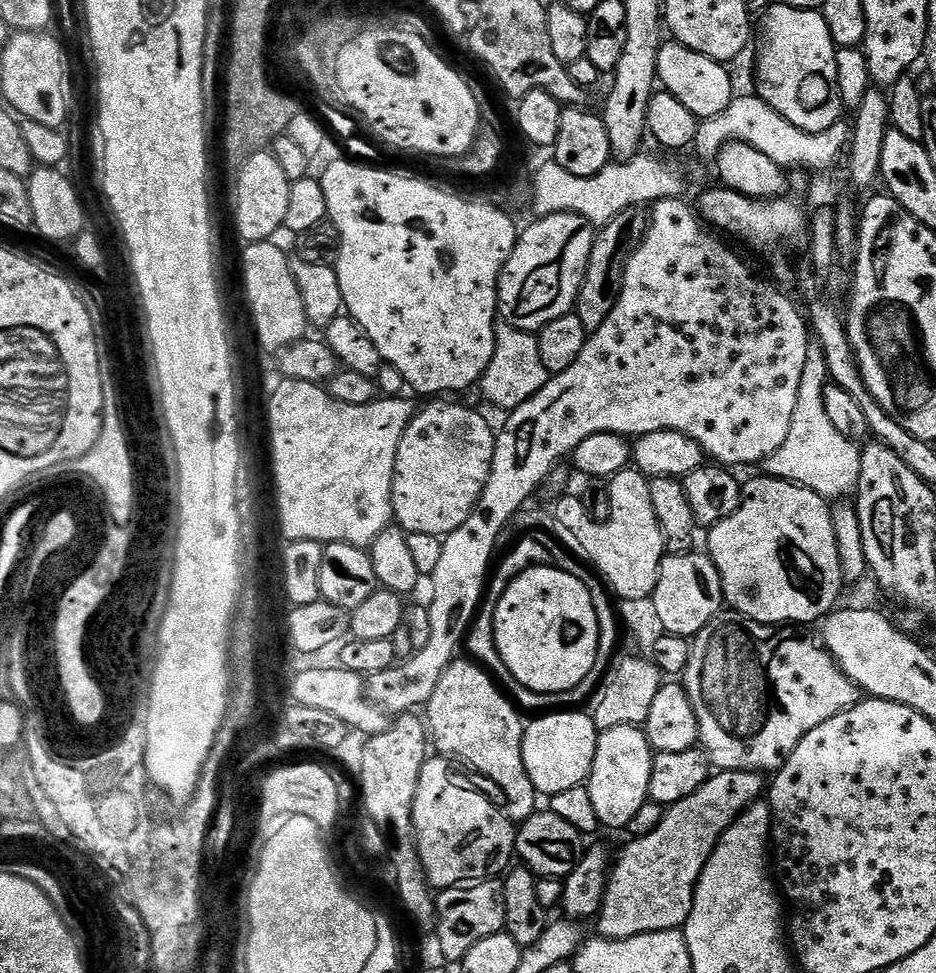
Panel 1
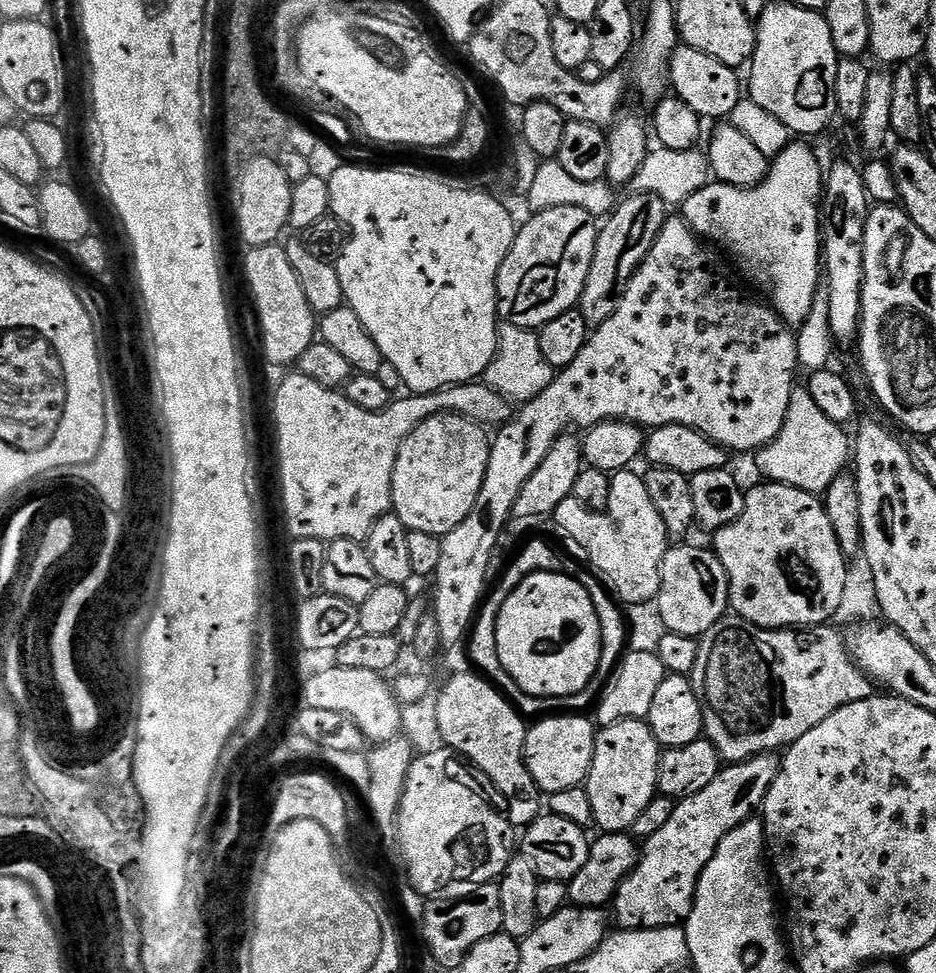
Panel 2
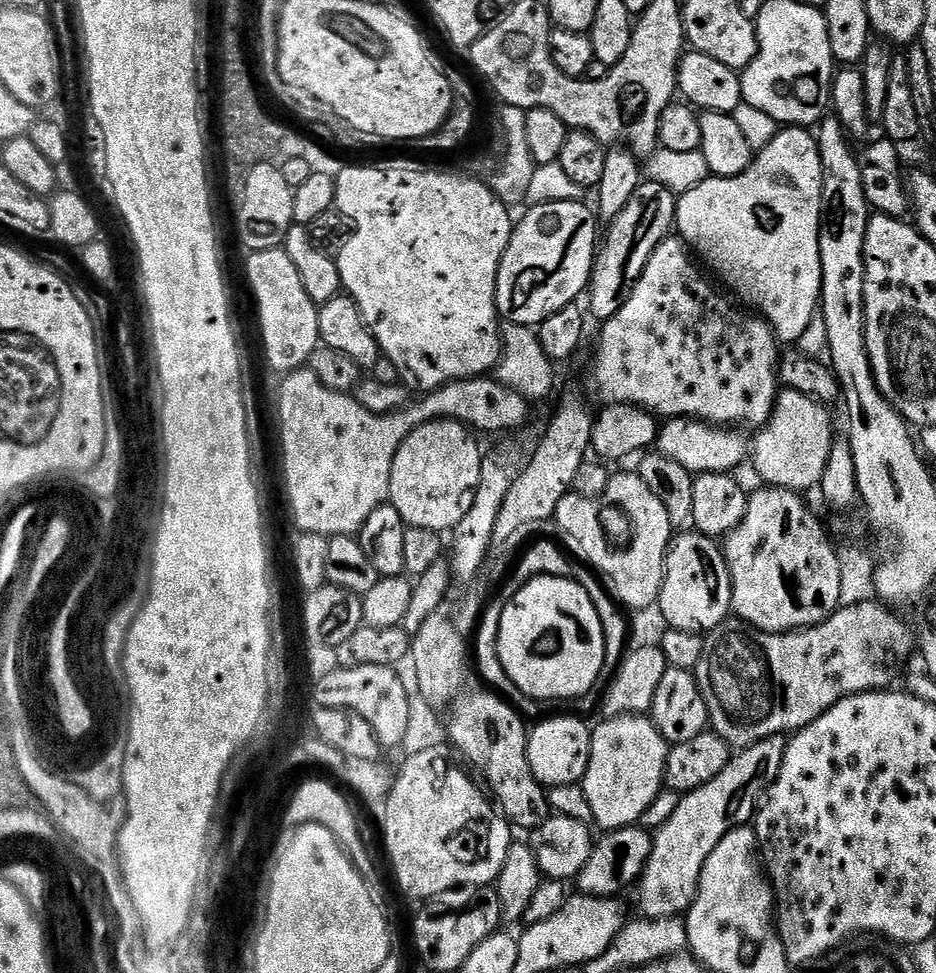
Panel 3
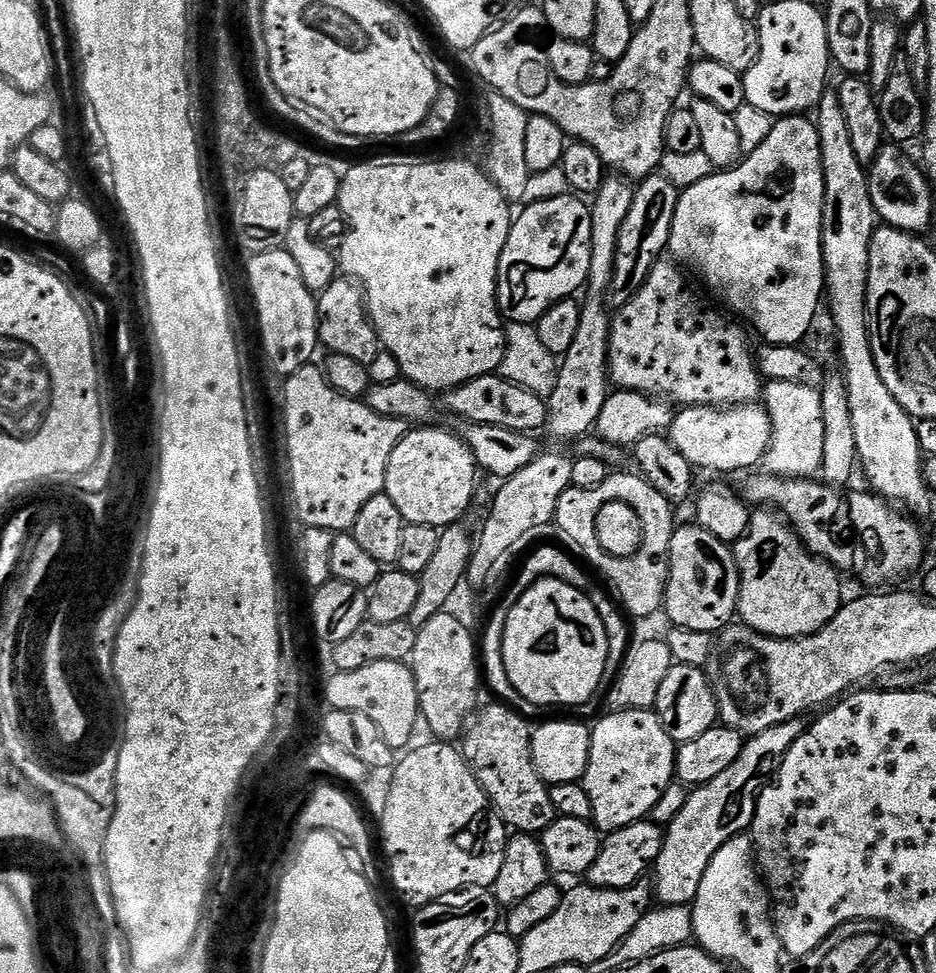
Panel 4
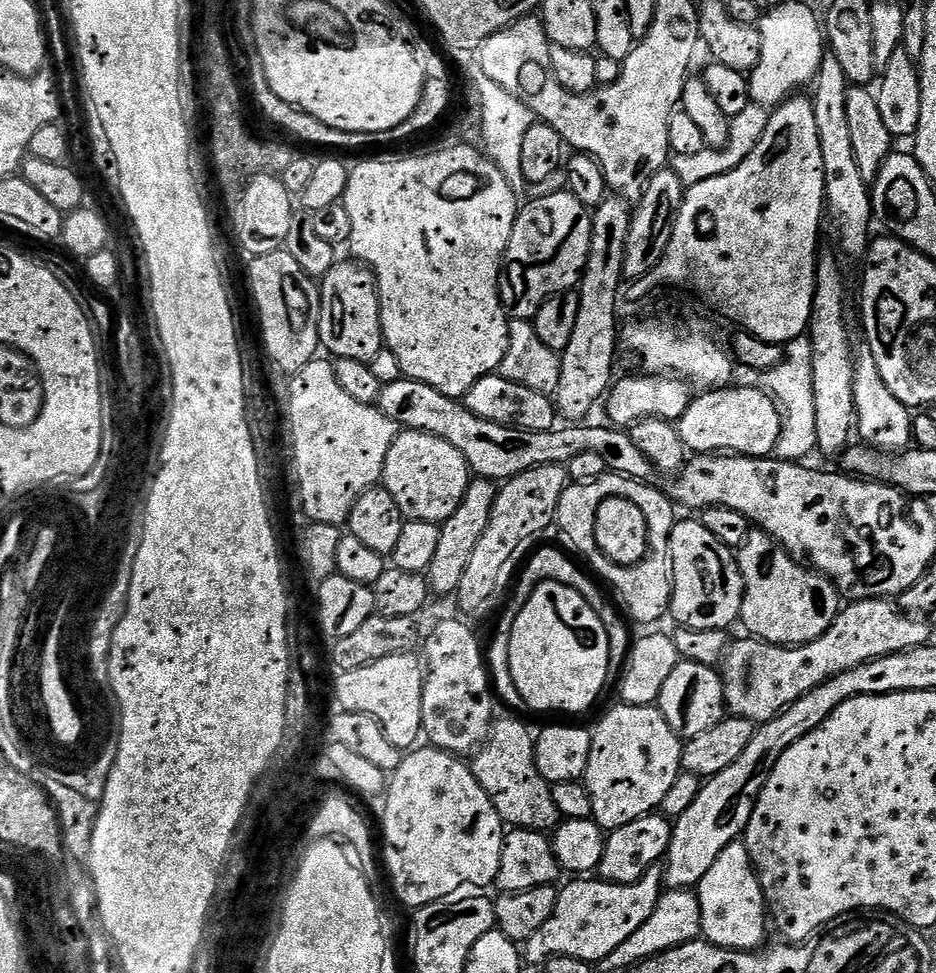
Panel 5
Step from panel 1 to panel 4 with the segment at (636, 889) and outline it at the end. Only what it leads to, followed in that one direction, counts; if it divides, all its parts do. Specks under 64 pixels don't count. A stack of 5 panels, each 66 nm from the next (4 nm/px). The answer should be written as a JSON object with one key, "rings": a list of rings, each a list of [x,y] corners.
{"rings":[[[797,718],[778,726],[770,726],[770,730],[762,730],[757,736],[745,739],[742,754],[738,754],[736,761],[727,770],[722,770],[718,778],[714,778],[709,784],[699,785],[689,795],[678,818],[667,824],[664,845],[654,865],[654,896],[661,905],[691,905],[698,894],[698,886],[702,886],[710,858],[714,858],[714,854],[718,854],[718,850],[722,850],[722,846],[730,838],[751,829],[757,796],[764,785],[773,779],[780,761],[790,750],[792,743],[804,733],[805,727],[805,721]]]}

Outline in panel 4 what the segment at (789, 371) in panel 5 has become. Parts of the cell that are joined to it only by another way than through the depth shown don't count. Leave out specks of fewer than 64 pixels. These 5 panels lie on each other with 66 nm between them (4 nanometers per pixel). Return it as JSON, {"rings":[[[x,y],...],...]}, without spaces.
{"rings":[[[769,380],[762,388],[762,404],[768,409],[768,417],[772,423],[772,437],[764,455],[762,464],[771,475],[786,476],[789,480],[807,480],[815,477],[822,466],[822,398],[819,391],[798,382],[778,382]]]}

